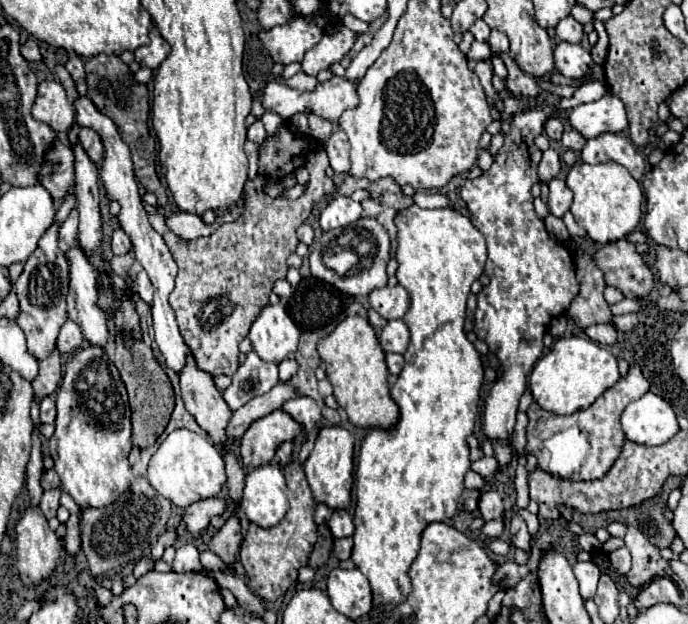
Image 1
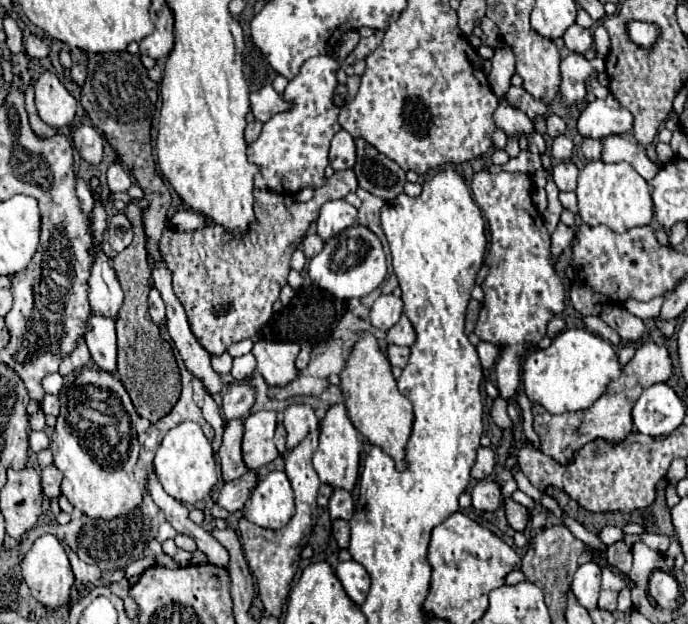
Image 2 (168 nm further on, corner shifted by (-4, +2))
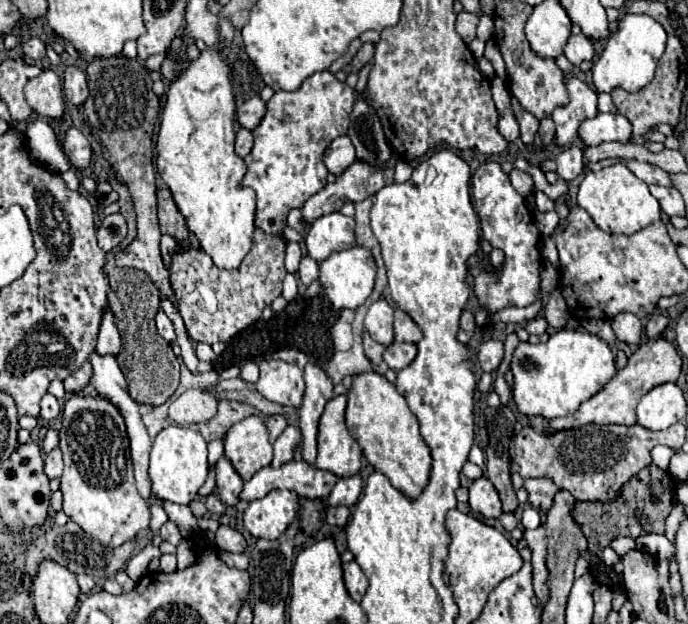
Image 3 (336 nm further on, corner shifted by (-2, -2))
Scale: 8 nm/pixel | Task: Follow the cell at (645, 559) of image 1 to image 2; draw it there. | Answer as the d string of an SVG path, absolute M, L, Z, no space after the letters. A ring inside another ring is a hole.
M636 541L632 547L632 555L634 555L634 565L628 573L630 581L638 587L644 589L648 585L648 579L652 575L654 569L668 569L662 555L656 553L654 549L650 549L646 543Z

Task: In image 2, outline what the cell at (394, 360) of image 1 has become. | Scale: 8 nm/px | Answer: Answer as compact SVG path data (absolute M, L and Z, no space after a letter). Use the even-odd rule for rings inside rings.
M390 345L388 347L388 361L396 367L406 367L410 359L410 347L398 347L398 345Z

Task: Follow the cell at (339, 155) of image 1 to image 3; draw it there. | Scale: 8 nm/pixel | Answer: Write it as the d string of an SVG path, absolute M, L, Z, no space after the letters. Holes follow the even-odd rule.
M340 135L336 137L326 153L324 153L324 165L326 169L332 173L332 175L340 175L344 173L352 163L356 161L356 153L354 153L354 147L352 147L352 141L346 137L346 135Z

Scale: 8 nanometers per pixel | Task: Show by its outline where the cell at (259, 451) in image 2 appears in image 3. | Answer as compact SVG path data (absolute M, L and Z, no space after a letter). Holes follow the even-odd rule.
M246 417L234 423L224 437L224 457L244 481L258 469L268 467L272 461L272 445L264 421L260 417Z

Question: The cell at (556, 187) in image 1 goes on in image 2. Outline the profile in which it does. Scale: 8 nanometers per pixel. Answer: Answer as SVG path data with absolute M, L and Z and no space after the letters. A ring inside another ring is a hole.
M572 161L558 163L552 169L552 177L554 177L554 183L558 185L560 191L574 191L576 179L578 179L578 167Z

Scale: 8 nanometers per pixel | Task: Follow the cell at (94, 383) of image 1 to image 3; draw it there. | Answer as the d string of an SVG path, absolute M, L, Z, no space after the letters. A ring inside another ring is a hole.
M70 395L64 403L60 449L64 453L64 473L60 477L64 513L74 523L106 547L120 547L148 529L150 509L136 489L124 419L112 403L92 395Z

